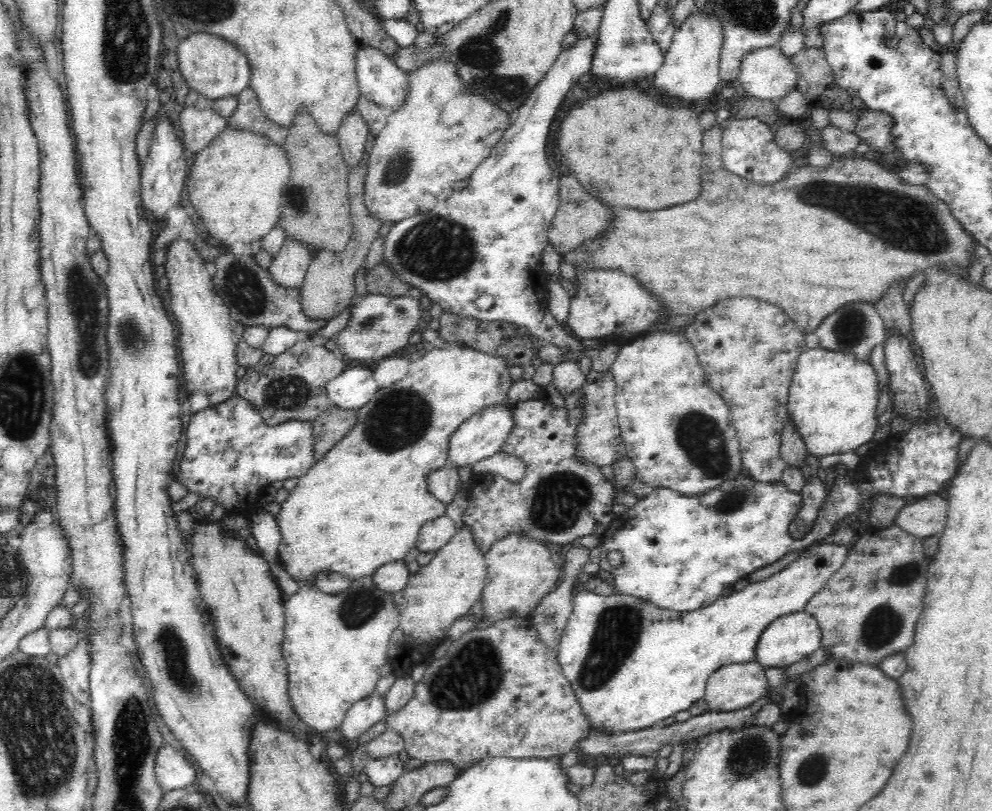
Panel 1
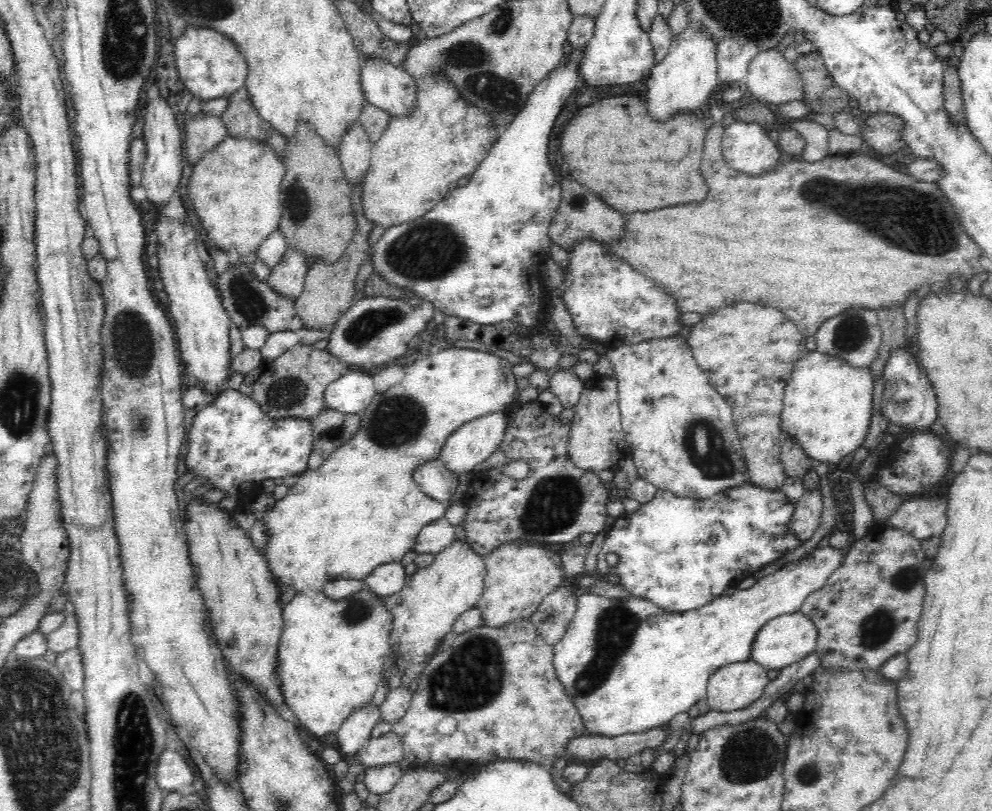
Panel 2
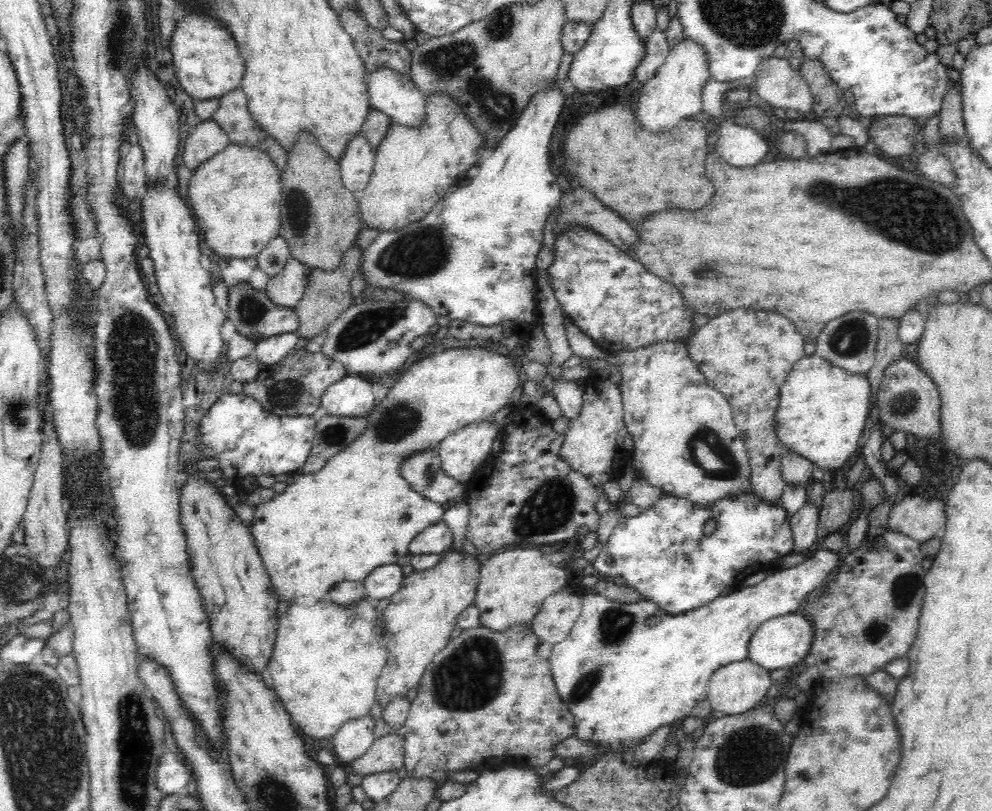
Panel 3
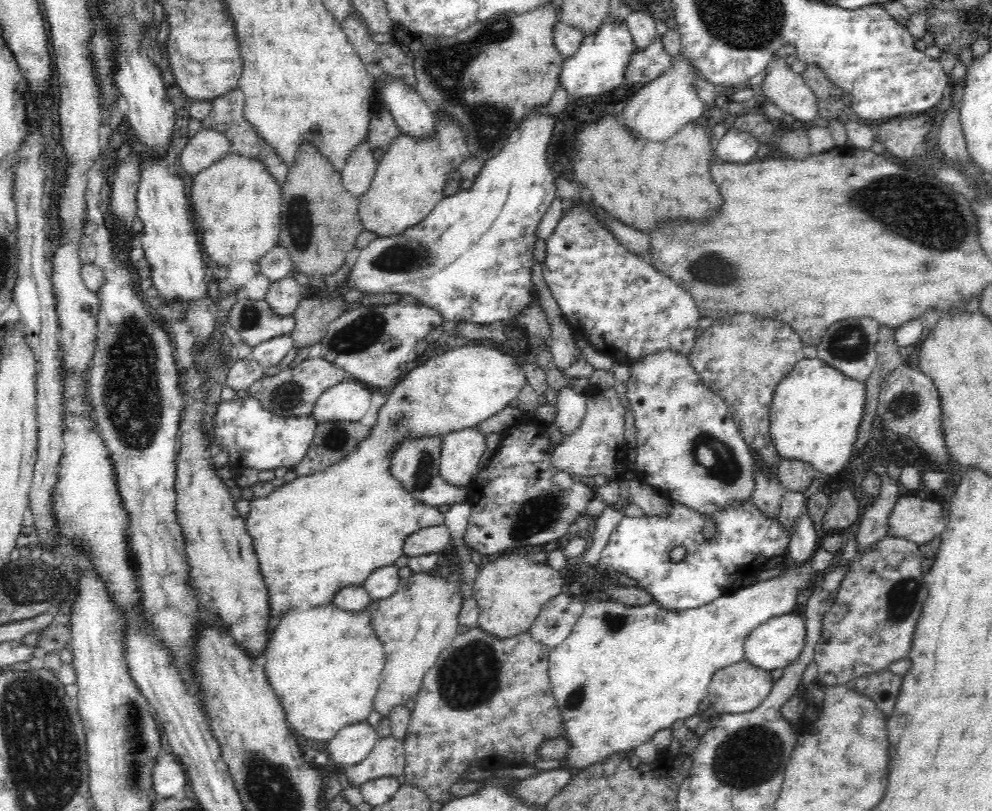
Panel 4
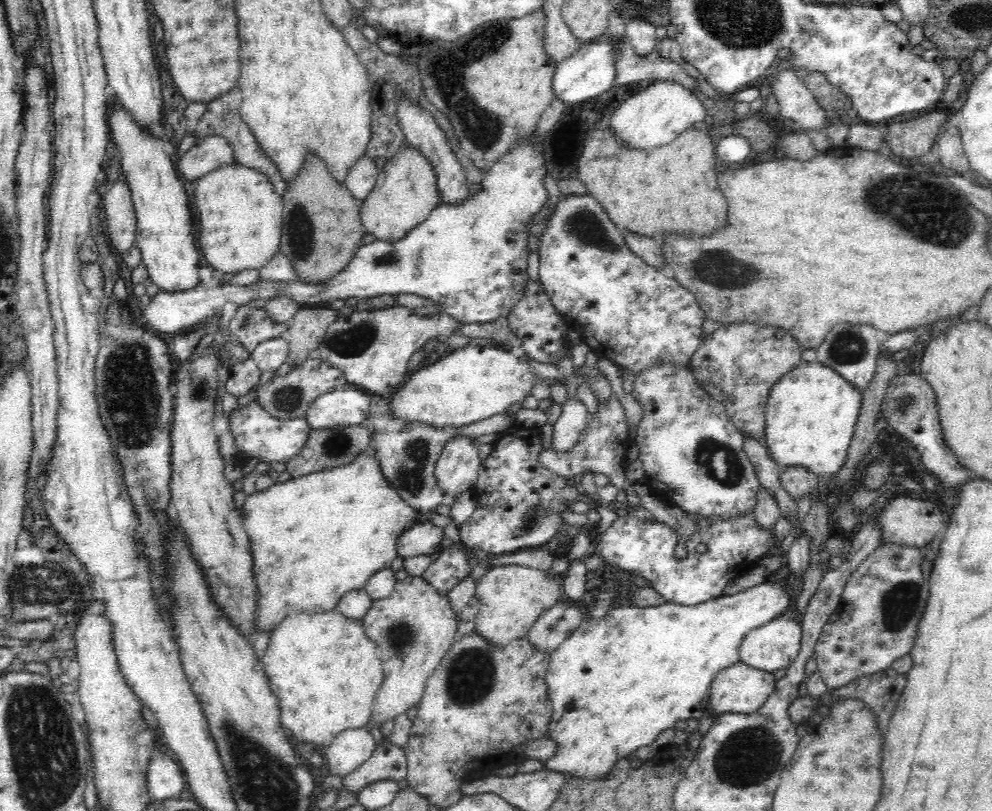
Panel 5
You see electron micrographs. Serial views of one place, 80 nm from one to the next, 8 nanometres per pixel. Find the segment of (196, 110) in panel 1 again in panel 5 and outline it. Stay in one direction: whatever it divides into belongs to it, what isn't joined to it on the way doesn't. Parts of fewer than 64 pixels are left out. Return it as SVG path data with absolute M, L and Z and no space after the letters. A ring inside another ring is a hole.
M206 135L180 156L177 168L186 179L194 182L202 174L234 160L232 145L226 138L220 135Z

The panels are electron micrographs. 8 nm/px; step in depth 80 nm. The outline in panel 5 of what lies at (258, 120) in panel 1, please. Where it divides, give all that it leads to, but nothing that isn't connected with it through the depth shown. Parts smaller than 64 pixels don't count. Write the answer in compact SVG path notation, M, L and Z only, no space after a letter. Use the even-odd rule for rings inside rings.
M238 88L229 90L226 94L215 98L212 102L206 103L206 112L202 114L193 135L198 139L204 138L206 135L220 135L232 145L234 162L242 163L242 165L254 168L266 177L270 178L270 182L274 184L274 190L278 194L284 194L286 185L286 179L282 177L282 171L278 170L278 165L266 155L266 152L258 143L257 138L254 136L250 127L242 120L239 114L240 106L242 104L242 93Z

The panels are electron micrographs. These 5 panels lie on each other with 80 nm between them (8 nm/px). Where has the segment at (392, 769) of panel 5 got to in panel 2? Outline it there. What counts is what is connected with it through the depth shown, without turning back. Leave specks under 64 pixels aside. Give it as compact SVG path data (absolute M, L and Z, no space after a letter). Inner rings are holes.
M392 730L378 738L371 737L366 745L360 747L356 756L364 768L403 760L402 739Z

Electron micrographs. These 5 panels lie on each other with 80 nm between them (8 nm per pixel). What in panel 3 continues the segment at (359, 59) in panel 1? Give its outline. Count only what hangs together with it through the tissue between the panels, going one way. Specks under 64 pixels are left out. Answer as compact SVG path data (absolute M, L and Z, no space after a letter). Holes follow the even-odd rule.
M379 66L366 70L365 81L370 108L382 111L391 123L414 126L422 120L423 94L410 75Z

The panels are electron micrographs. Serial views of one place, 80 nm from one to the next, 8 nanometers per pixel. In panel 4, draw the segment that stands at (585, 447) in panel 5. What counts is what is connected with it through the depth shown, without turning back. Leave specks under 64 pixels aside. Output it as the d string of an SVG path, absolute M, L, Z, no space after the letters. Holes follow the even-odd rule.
M589 386L582 394L586 397L586 414L582 418L582 424L554 448L552 463L579 479L604 474L608 480L615 480L616 457L620 450L626 448L624 439L626 408L622 404L622 398L612 386L604 390Z

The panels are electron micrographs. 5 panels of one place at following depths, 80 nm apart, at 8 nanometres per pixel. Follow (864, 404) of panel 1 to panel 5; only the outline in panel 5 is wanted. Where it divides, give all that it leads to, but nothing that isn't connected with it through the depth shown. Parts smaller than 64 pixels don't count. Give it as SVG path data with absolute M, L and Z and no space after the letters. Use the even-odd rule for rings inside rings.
M816 359L813 362L803 360L770 389L766 402L765 433L766 448L771 458L779 466L802 465L817 475L837 474L846 462L861 404L861 390L853 383L845 380L832 368L823 366Z

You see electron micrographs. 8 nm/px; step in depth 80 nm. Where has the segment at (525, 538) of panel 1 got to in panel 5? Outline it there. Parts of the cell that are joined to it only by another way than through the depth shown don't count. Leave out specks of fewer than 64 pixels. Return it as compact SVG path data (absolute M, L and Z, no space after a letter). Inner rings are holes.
M520 564L494 566L482 578L478 578L475 586L475 597L481 604L481 610L474 620L475 632L500 646L527 637L542 611L563 598L561 585L554 580L551 570L538 570Z

